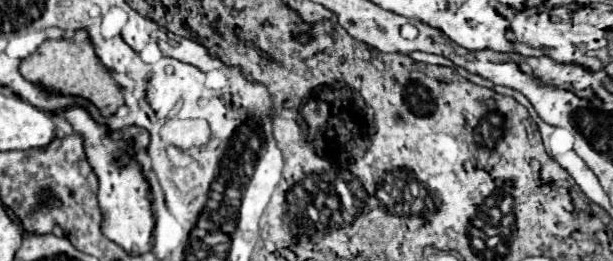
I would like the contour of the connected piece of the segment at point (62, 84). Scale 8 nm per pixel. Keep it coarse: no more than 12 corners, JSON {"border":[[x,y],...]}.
{"border":[[87,30],[43,42],[21,74],[91,100],[103,116],[123,106],[121,84]]}

